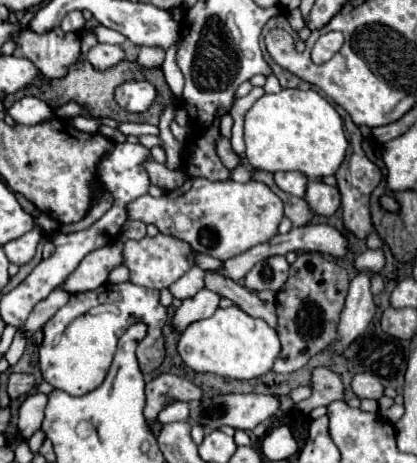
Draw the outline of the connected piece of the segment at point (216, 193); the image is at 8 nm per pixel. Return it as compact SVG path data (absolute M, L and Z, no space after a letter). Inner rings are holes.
M188 178L180 188L166 192L162 198L152 198L150 194L144 194L130 202L130 206L126 206L126 212L130 220L156 224L162 234L182 238L196 252L214 256L218 260L234 258L256 244L268 242L278 232L278 224L284 218L282 200L264 182L210 182L206 178ZM174 218L186 218L186 230L180 230Z

